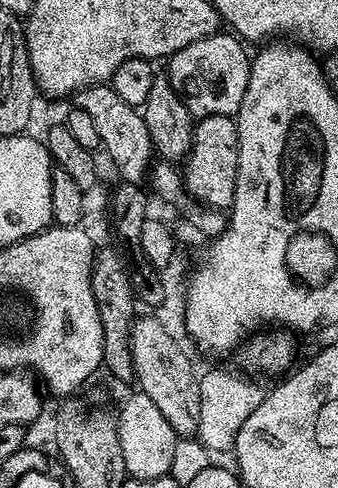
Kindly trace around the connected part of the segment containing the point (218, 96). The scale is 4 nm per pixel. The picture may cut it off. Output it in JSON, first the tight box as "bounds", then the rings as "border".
{"bounds":[169,33,251,117],"border":[[[225,33],[209,35],[208,38],[196,41],[192,45],[184,45],[184,49],[169,56],[170,87],[176,89],[178,96],[186,102],[191,115],[195,117],[204,115],[234,117],[243,103],[244,90],[250,76],[251,58],[242,47],[240,43],[242,41],[233,34],[230,35]]]}

